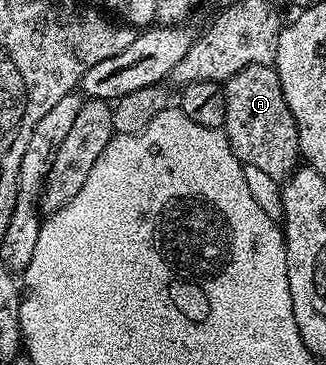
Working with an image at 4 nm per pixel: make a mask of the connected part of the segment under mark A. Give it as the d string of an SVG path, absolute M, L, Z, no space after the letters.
M269 63L247 65L224 80L225 126L227 141L244 166L255 166L275 180L284 181L299 166L299 137L291 109L283 97L276 70Z

